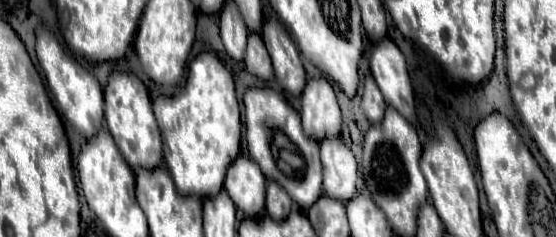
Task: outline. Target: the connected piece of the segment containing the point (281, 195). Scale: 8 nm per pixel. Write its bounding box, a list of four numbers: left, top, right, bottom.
[265,182,293,220]

